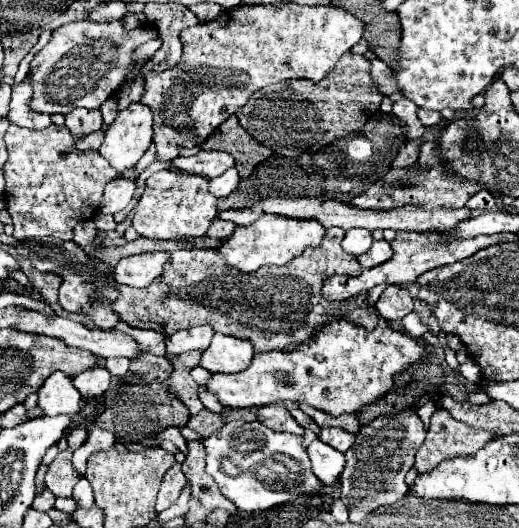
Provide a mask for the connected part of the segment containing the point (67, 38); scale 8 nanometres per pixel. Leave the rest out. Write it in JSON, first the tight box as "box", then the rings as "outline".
{"box":[29,17,159,115],"outline":[[[123,17],[103,23],[75,21],[55,29],[51,41],[31,63],[29,75],[35,89],[31,109],[39,113],[67,115],[73,107],[99,107],[123,85],[129,69],[133,69],[133,49],[149,41],[149,37],[159,37],[157,27],[139,25],[135,29],[127,29]]]}

